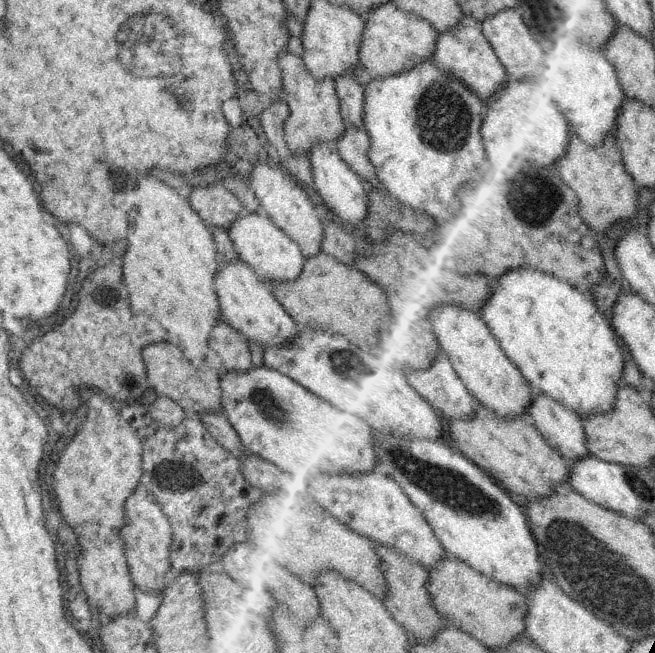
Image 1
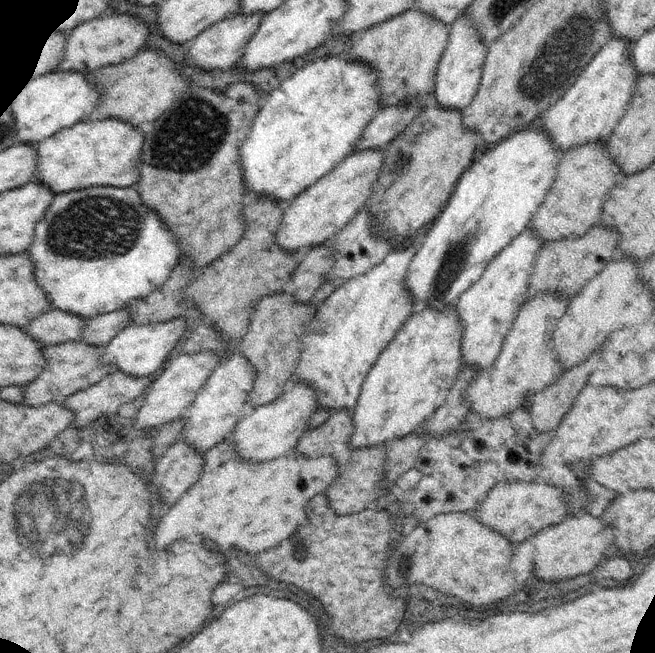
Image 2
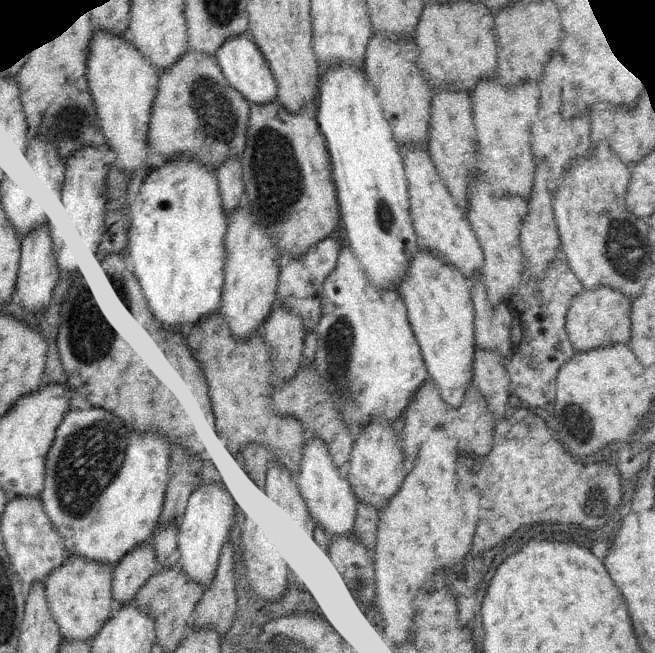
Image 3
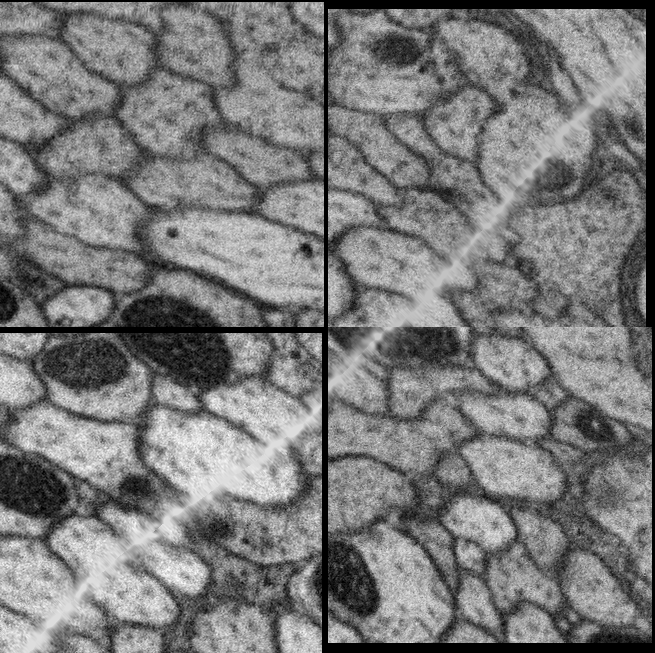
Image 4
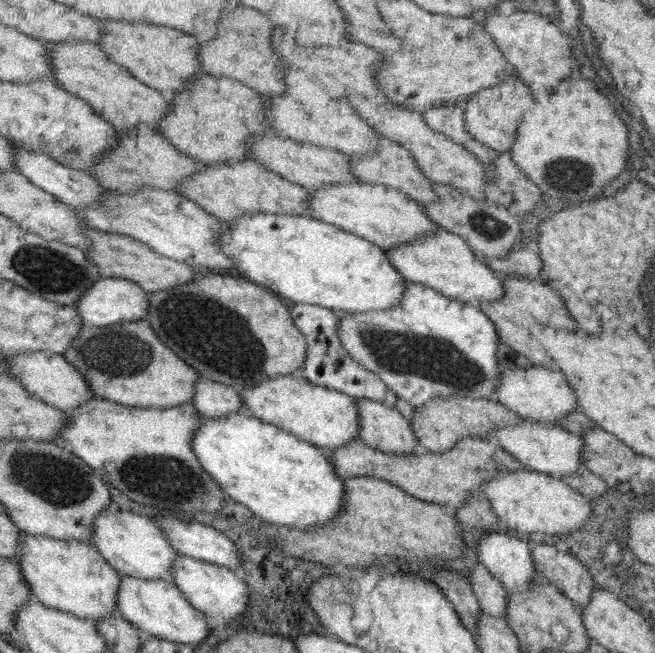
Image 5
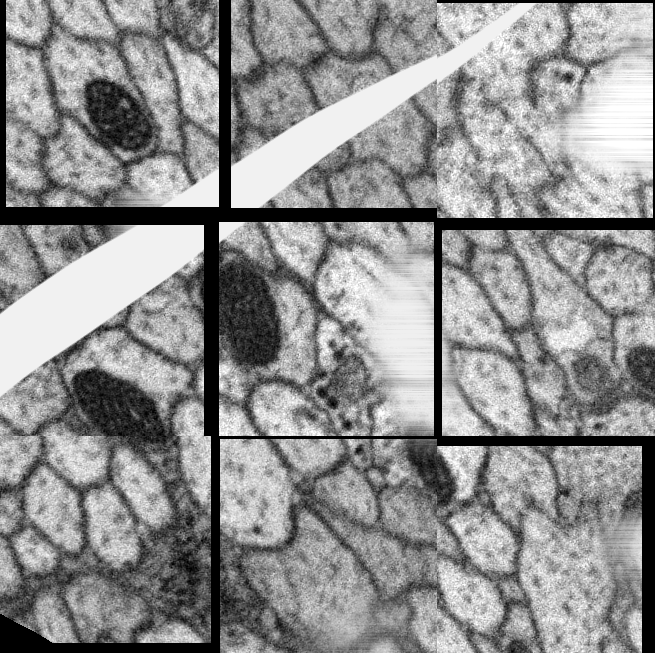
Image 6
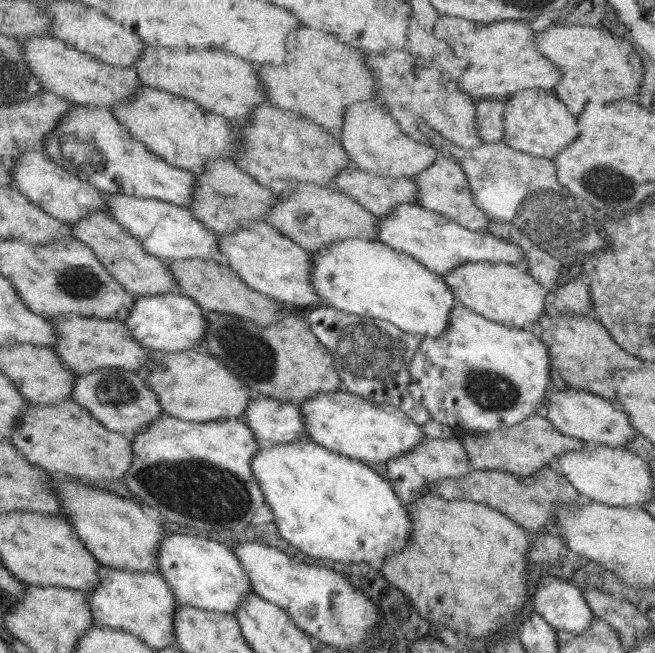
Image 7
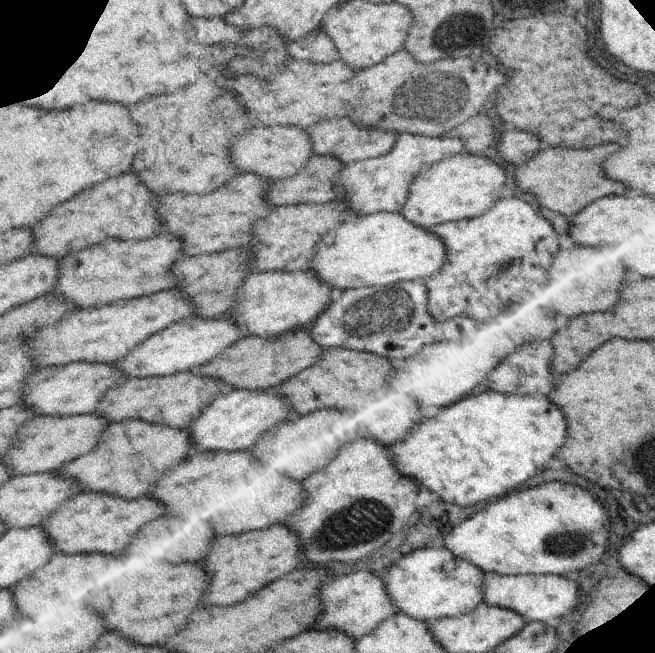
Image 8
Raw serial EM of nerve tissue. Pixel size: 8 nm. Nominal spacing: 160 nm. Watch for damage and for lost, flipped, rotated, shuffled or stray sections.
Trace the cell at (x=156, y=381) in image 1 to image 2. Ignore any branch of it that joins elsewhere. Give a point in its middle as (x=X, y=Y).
(x=361, y=472)

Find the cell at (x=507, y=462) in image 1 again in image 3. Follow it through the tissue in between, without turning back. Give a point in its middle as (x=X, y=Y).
(x=286, y=160)

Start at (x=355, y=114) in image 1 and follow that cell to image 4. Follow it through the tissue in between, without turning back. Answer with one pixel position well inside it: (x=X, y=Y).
(x=473, y=602)

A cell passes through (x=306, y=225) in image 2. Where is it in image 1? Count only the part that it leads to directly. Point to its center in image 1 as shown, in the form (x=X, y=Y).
(x=497, y=385)

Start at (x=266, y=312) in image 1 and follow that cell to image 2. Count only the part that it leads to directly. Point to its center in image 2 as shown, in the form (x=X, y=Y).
(x=273, y=428)

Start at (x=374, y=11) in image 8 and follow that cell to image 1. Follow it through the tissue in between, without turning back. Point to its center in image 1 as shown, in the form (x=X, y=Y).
(x=148, y=537)

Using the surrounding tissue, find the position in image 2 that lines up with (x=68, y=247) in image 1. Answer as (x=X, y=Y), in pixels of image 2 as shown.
(x=258, y=588)

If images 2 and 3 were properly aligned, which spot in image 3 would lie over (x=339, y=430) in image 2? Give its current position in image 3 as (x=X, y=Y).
(x=427, y=375)

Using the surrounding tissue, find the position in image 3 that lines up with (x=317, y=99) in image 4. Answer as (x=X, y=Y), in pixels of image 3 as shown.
(x=541, y=208)

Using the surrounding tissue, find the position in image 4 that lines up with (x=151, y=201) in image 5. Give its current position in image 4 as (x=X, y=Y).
(x=141, y=209)

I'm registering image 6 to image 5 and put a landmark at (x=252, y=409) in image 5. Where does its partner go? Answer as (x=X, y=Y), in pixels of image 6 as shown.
(x=232, y=381)

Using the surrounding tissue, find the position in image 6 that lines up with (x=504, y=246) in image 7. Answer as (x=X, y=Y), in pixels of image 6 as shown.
(x=540, y=380)

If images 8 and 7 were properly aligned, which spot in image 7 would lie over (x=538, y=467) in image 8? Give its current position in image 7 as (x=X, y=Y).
(x=388, y=570)

